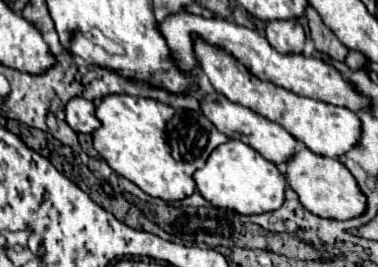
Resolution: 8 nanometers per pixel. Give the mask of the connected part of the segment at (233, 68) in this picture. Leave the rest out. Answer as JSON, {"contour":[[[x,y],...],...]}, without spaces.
{"contour":[[[191,35],[191,41],[193,41],[195,57],[197,57],[201,71],[209,77],[211,85],[221,95],[225,95],[233,103],[253,109],[255,113],[267,117],[269,121],[281,125],[297,141],[303,141],[313,153],[319,153],[323,157],[339,157],[359,143],[361,121],[359,121],[357,113],[353,113],[345,107],[335,107],[335,105],[329,105],[323,101],[295,95],[269,81],[257,79],[243,63],[239,63],[233,55],[229,55],[229,51],[225,51],[223,47],[205,43],[199,35]]]}

